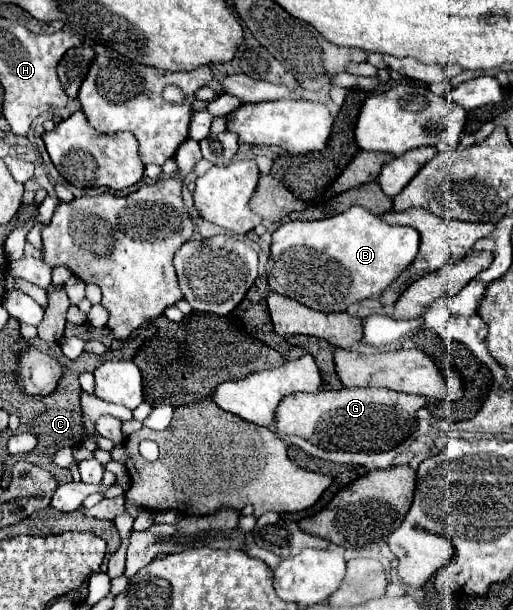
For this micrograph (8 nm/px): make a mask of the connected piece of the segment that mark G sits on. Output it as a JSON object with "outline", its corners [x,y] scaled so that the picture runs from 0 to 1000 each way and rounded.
{"outline":[[[665,636],[622,639],[614,646],[556,649],[540,666],[536,708],[583,715],[630,738],[747,741],[793,721],[809,702],[809,675],[828,666],[828,652],[766,643],[754,636]]]}

